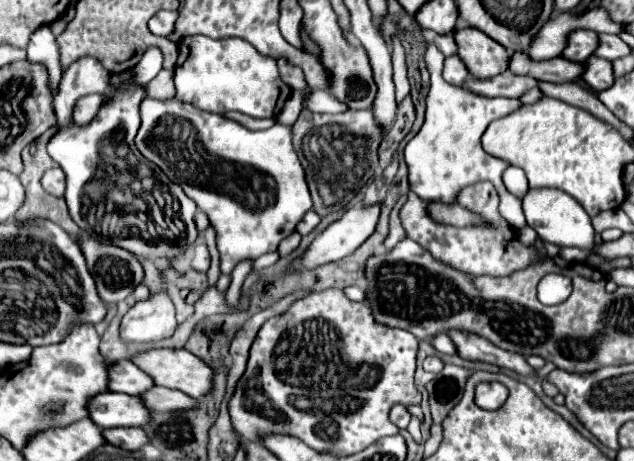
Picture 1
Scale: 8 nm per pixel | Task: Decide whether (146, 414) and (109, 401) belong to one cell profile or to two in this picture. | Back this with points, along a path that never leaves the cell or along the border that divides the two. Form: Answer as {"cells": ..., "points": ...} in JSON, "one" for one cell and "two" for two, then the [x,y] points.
{"cells":"one","points":[[128,411]]}

